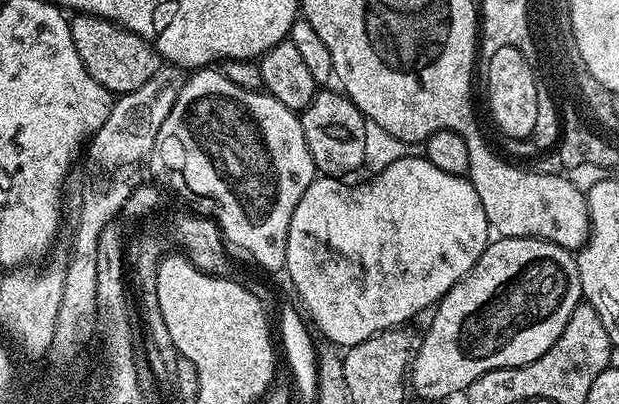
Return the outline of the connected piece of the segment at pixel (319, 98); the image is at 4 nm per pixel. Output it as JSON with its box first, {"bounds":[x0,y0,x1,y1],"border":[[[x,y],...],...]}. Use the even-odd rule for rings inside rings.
{"bounds":[300,89,367,178],"border":[[[318,89],[311,104],[300,111],[303,140],[307,140],[307,152],[322,175],[341,178],[353,174],[365,162],[365,126],[367,120],[356,104],[340,89]]]}

